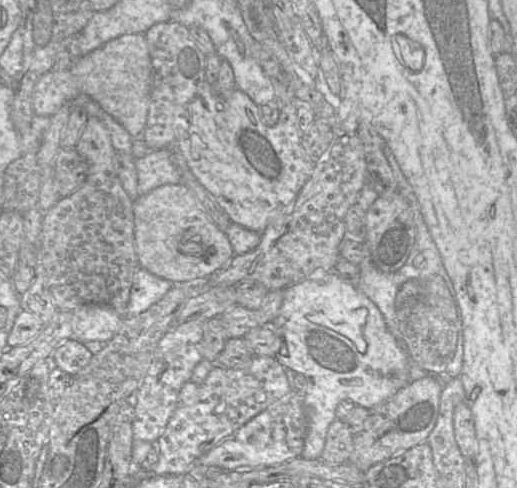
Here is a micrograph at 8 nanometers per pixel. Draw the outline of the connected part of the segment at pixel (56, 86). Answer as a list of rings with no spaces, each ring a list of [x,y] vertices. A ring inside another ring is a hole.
[[[130,34],[76,58],[67,72],[49,71],[36,83],[32,107],[37,116],[51,117],[66,102],[87,95],[132,137],[141,137],[147,122],[152,89],[152,64],[145,35]]]

